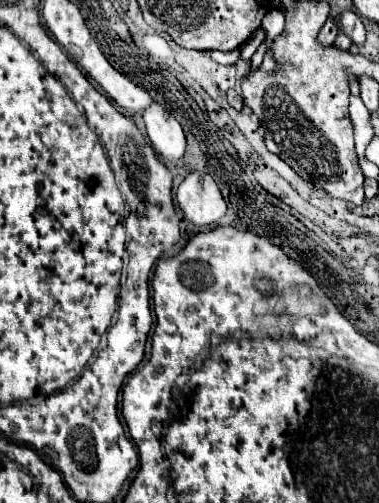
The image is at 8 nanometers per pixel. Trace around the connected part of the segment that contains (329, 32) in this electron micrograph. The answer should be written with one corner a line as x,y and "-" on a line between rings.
329,18
325,24
323,24
323,28
319,30
319,36
317,36
317,40
323,44
323,46
331,46
333,44
333,40
335,40
335,36
337,36
337,26
335,26
335,22

